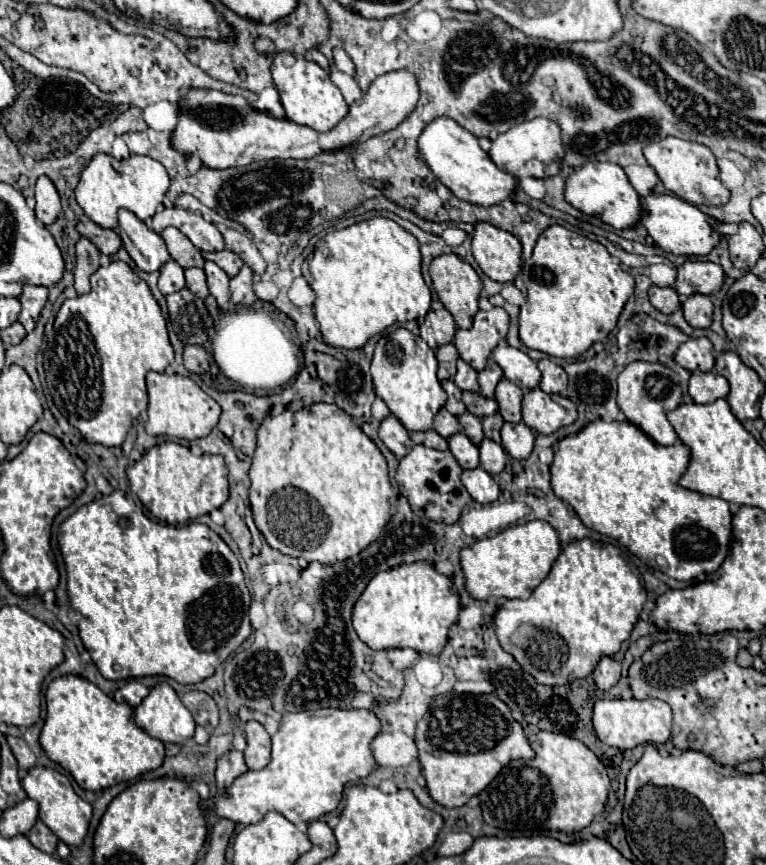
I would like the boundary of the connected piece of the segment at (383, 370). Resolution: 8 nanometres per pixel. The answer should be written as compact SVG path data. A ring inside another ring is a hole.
M398 328L378 340L372 358L372 378L376 396L380 396L390 412L404 424L406 430L430 430L434 414L444 406L446 392L436 378L438 360L434 350L416 334Z

